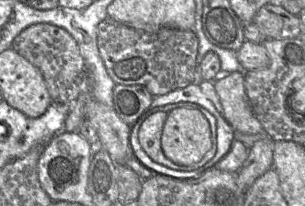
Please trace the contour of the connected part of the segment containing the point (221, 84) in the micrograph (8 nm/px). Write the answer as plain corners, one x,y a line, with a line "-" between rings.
221,72
214,80
214,86
223,107
223,116
236,133
264,133
246,94
244,72

